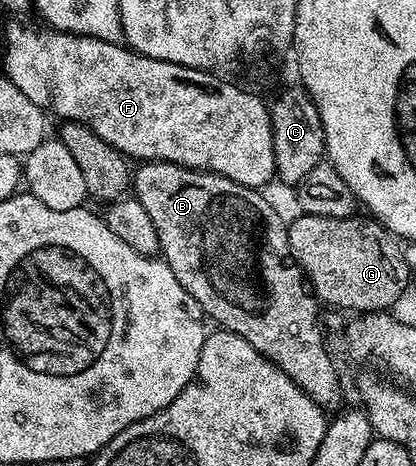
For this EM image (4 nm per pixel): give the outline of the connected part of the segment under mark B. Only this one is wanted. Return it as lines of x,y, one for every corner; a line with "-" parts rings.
143,161
133,171
133,198
145,207
153,221
159,242
158,254
173,269
173,277
181,281
181,289
197,301
204,316
216,319
218,326
232,331
275,363
319,407
330,409
343,403
339,375
329,352
323,348
319,332
321,304
315,298
307,277
291,255
287,223
271,208
269,200
256,188
237,185
229,177
176,163

